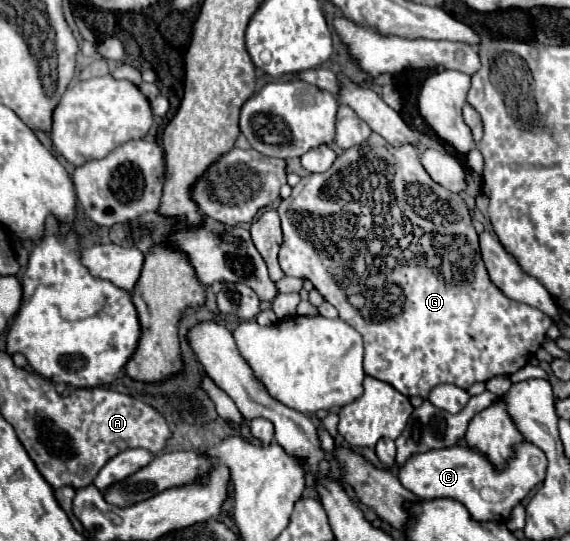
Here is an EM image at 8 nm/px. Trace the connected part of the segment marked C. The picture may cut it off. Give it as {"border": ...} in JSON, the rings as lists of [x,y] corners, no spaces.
{"border":[[[521,440],[513,446],[513,456],[507,460],[503,470],[497,470],[491,460],[469,448],[467,444],[435,448],[423,454],[413,454],[397,472],[399,482],[417,494],[421,500],[435,498],[453,498],[465,504],[469,516],[477,522],[505,522],[511,510],[537,486],[545,480],[547,458],[545,454],[527,440]]]}

